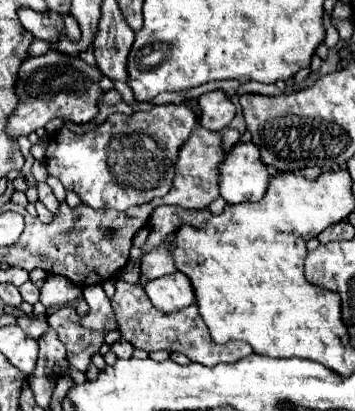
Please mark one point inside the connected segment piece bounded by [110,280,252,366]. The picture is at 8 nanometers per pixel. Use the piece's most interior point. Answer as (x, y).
(143, 326)

